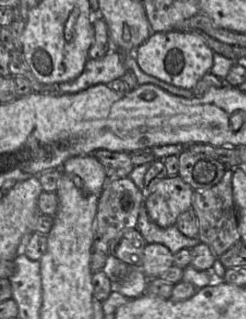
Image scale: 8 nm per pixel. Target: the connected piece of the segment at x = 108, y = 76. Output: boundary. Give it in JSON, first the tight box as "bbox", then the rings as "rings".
{"bbox":[41,49,194,98],"rings":[[[110,49],[98,60],[88,59],[82,73],[76,79],[57,86],[45,86],[41,93],[74,94],[97,84],[121,79],[128,70],[135,74],[139,86],[153,84],[172,95],[194,98],[192,90],[176,87],[144,73],[135,59],[135,52],[129,55],[121,53],[118,49]]]}

